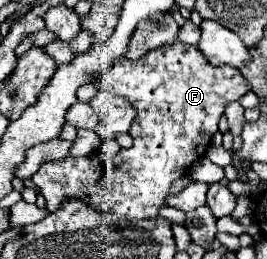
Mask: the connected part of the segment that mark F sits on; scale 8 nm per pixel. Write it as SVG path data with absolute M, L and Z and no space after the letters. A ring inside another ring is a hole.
M175 43L173 47L161 47L161 49L149 51L135 61L125 57L117 59L113 63L111 73L107 73L99 81L99 89L117 91L117 95L129 99L129 103L137 109L137 117L129 129L133 137L133 147L121 149L109 163L107 159L103 159L103 153L99 151L93 151L83 157L65 157L65 159L43 163L31 179L41 189L41 195L45 197L45 209L49 213L57 211L57 207L61 207L65 199L81 199L83 203L89 203L89 207L101 213L113 213L125 219L159 217L159 209L165 207L165 199L171 193L171 185L177 179L185 177L191 163L197 161L207 151L211 137L217 131L217 123L223 115L225 105L229 101L241 99L251 87L249 87L249 81L239 73L239 69L229 65L213 67L197 47ZM105 179L111 181L111 187L107 187Z

